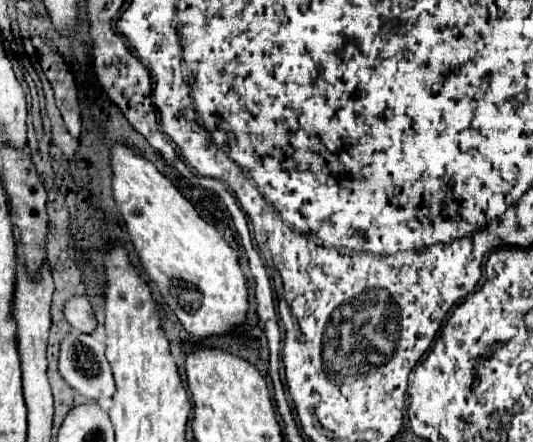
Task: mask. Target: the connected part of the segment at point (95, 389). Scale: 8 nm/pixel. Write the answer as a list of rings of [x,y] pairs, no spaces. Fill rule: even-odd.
[[[70,328],[68,336],[64,336],[60,344],[60,360],[58,360],[58,372],[64,378],[64,382],[70,384],[76,392],[90,400],[100,400],[100,398],[110,398],[114,394],[114,378],[110,364],[104,356],[106,346],[98,342],[92,334],[80,334],[76,328]]]

